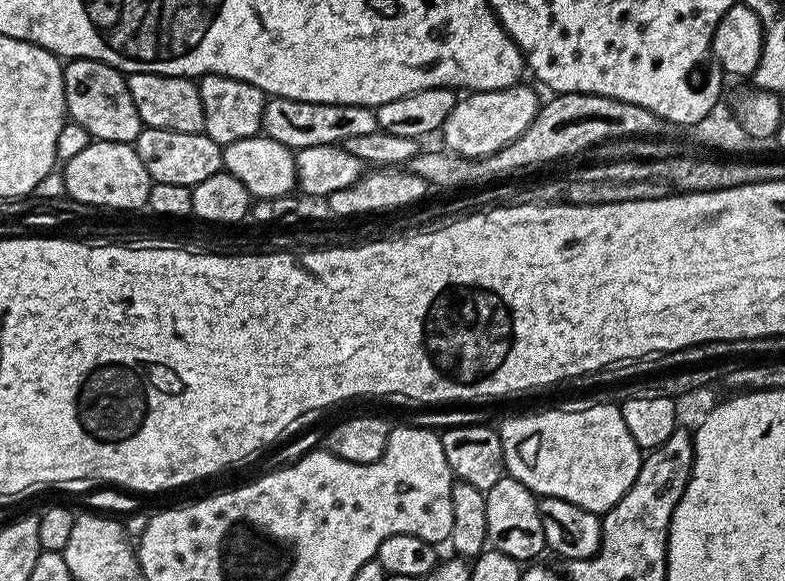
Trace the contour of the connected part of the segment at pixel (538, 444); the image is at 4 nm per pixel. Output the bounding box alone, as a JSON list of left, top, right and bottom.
[498,404,642,514]

